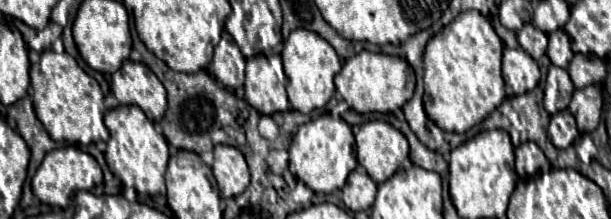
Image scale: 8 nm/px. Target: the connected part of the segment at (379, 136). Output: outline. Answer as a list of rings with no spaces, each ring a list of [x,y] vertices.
[[[372,120],[356,128],[355,152],[358,164],[378,184],[410,162],[409,144],[404,134],[380,120]]]

